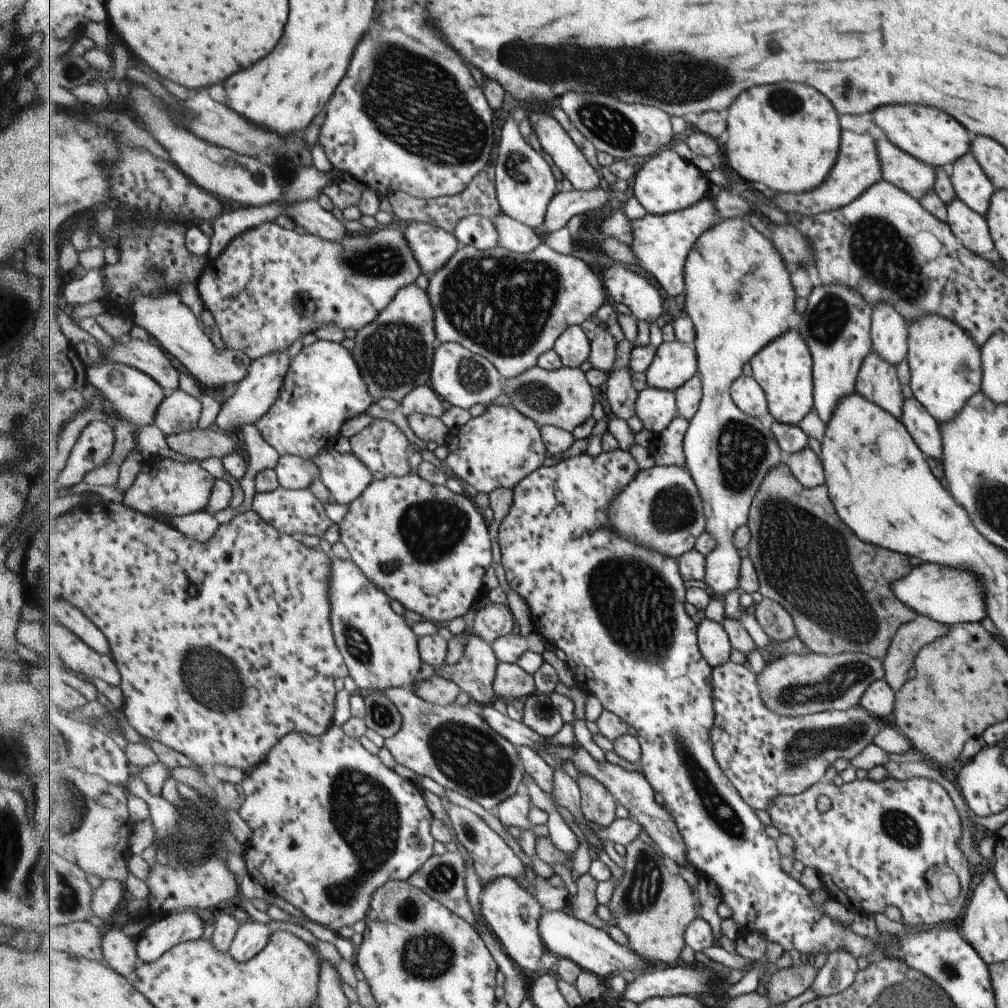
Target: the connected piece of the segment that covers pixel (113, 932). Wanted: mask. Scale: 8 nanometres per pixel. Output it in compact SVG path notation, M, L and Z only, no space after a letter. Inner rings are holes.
M110 929L103 939L105 963L124 977L129 976L138 966L138 938L129 936L124 929Z

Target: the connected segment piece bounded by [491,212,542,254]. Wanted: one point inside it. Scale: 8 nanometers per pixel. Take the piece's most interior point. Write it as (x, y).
(513, 234)

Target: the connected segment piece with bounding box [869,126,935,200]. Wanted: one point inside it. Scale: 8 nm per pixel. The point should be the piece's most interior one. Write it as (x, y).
(906, 173)

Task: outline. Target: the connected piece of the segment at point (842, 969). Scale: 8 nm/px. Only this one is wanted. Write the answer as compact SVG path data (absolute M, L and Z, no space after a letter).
M838 948L827 955L810 988L817 998L837 994L853 982L857 969L856 958L847 949Z

